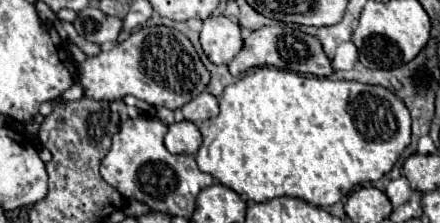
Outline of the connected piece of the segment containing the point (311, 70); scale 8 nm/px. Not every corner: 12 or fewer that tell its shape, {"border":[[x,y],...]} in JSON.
{"border":[[283,24],[243,40],[229,72],[255,66],[329,76],[317,38]]}

